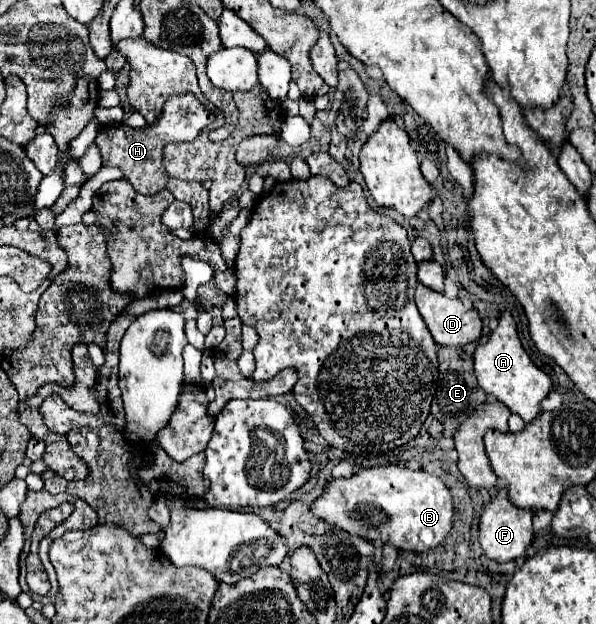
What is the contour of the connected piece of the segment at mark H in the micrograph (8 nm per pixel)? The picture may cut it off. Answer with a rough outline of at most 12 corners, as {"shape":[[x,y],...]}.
{"shape":[[171,95],[155,123],[113,125],[103,165],[141,195],[167,185],[161,151],[193,141],[217,115]]}

